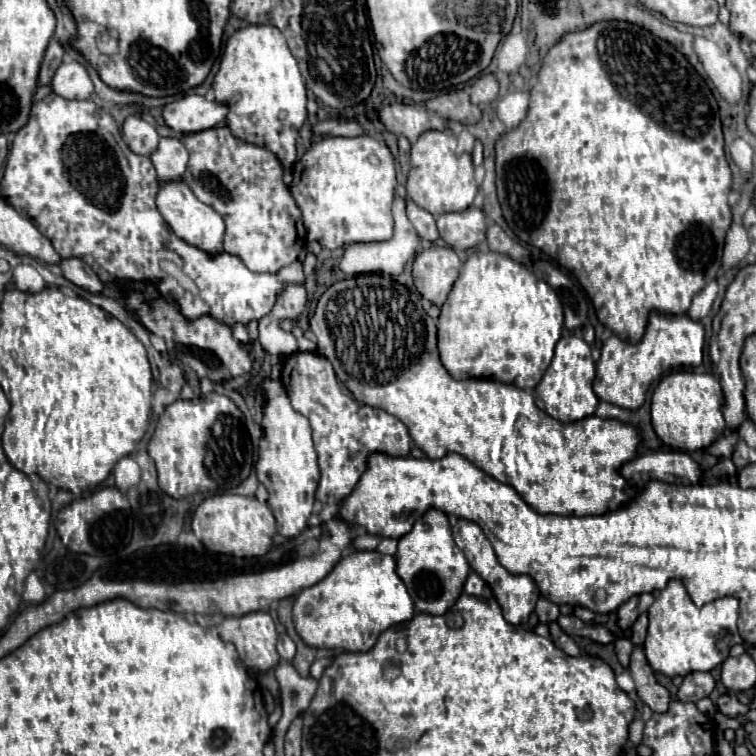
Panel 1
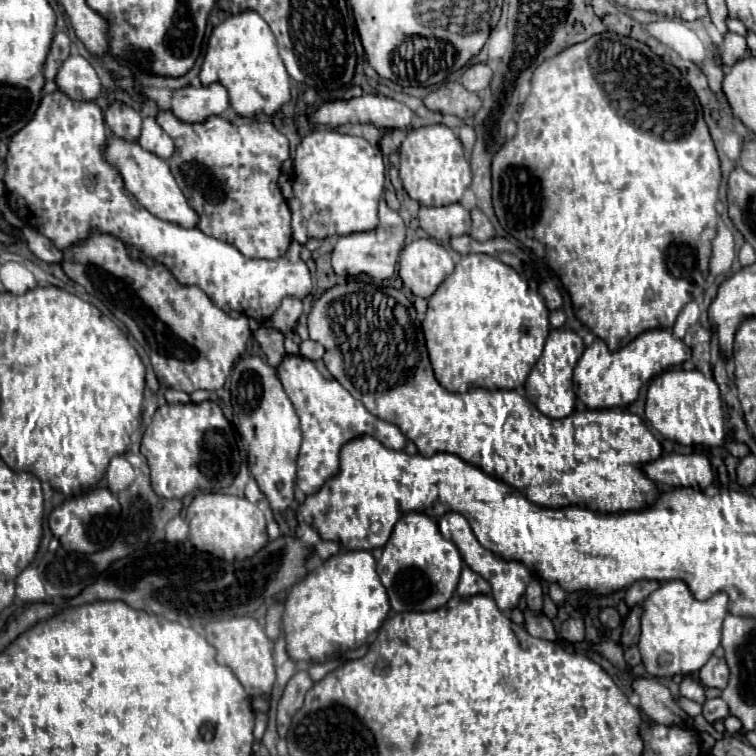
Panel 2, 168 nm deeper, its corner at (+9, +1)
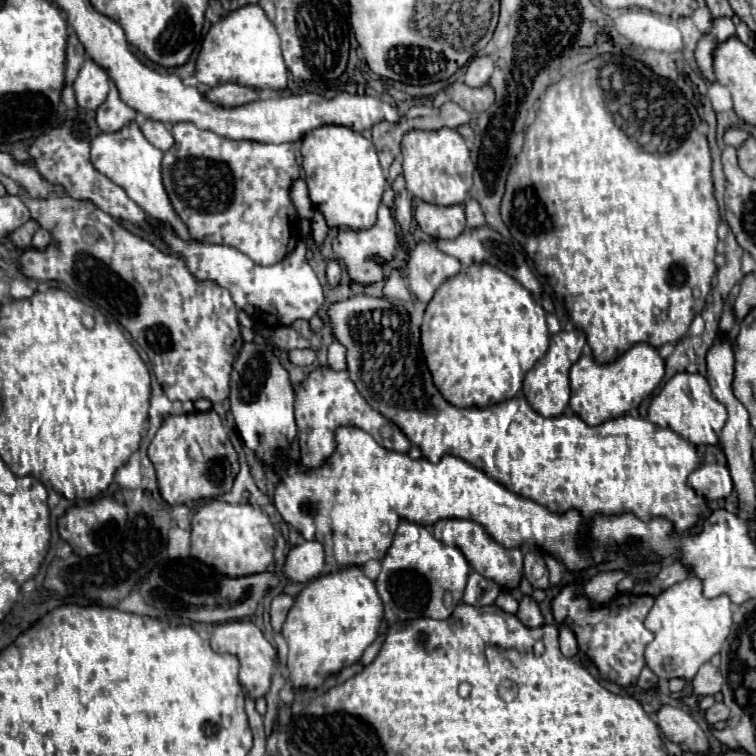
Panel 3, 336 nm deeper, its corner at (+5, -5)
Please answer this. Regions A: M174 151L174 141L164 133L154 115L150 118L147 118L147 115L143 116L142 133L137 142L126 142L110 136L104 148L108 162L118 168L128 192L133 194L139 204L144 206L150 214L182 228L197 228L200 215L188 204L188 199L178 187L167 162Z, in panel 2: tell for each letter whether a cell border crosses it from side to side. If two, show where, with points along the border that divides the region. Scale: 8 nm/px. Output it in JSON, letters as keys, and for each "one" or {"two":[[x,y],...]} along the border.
{"A":{"two":[[136,143],[151,151],[166,161]]}}

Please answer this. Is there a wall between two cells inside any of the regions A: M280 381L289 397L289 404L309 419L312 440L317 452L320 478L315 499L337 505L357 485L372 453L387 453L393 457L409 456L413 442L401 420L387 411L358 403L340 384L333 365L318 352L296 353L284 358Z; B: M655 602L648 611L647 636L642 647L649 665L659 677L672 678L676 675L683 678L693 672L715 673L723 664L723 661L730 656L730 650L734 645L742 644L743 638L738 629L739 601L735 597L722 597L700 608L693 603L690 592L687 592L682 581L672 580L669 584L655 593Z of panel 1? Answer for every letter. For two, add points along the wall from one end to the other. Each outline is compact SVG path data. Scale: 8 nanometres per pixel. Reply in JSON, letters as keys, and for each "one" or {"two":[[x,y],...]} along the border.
{"A":"one","B":"one"}

